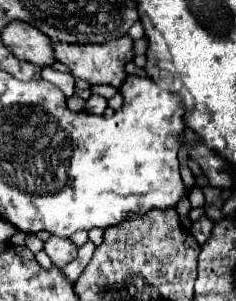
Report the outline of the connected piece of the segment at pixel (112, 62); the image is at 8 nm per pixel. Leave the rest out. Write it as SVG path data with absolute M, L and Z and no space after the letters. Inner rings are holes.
M126 35L124 39L114 39L110 43L102 43L102 45L66 45L66 43L54 43L54 55L60 63L68 65L72 69L72 75L74 77L80 77L80 79L86 79L90 81L92 85L112 85L116 89L122 87L122 83L126 81L128 73L126 73L126 63L128 61L134 61L134 41L130 35Z

